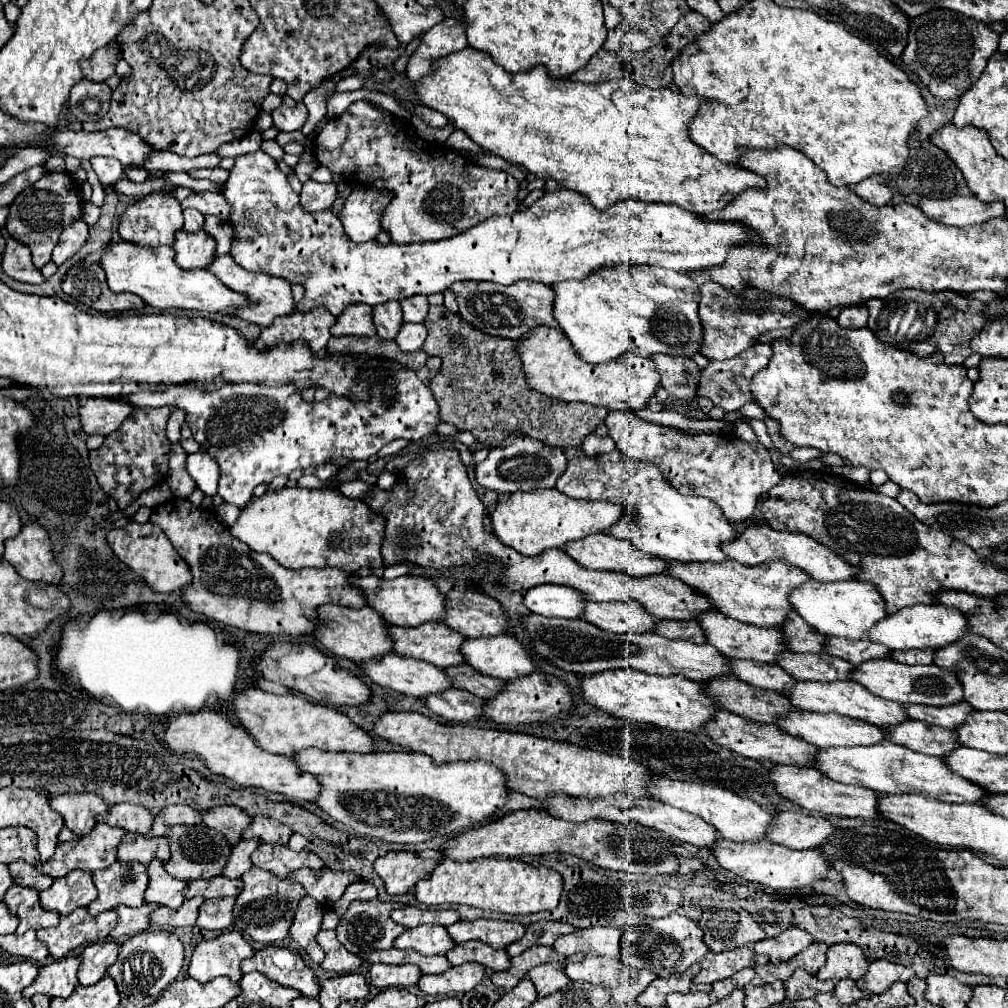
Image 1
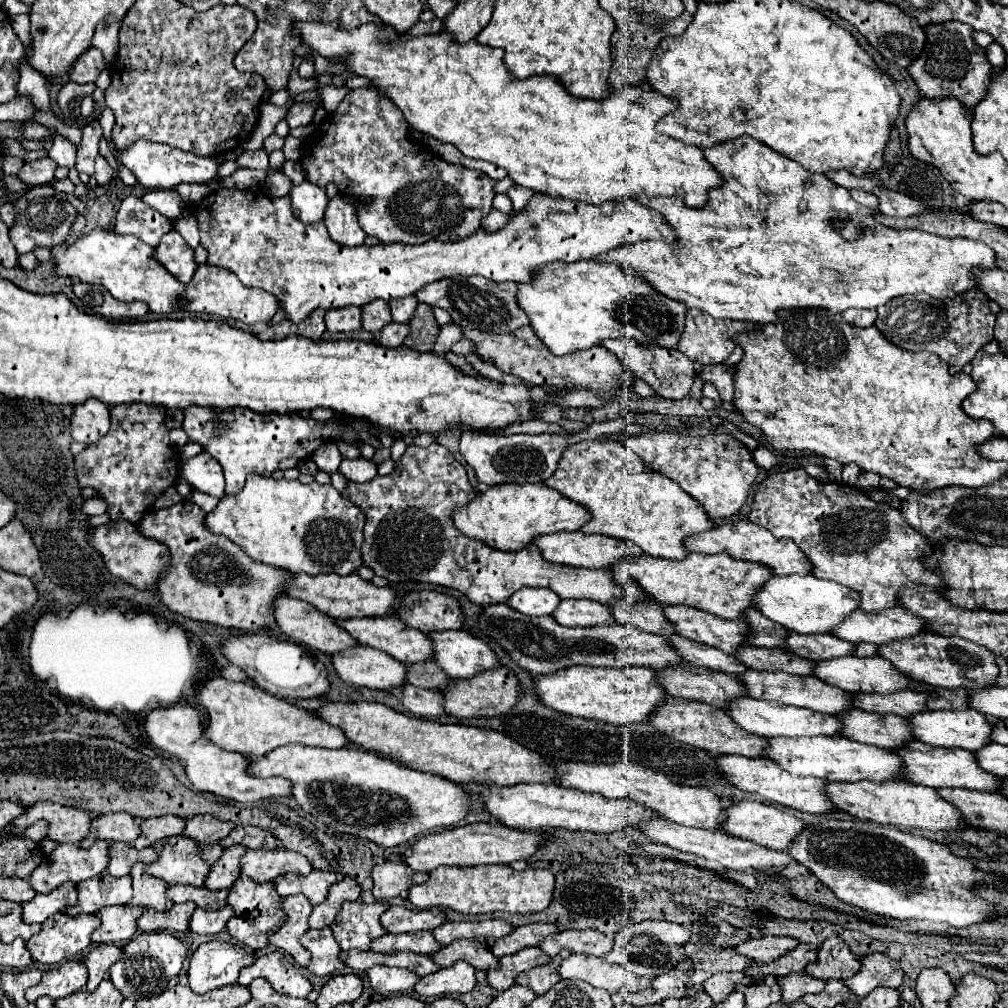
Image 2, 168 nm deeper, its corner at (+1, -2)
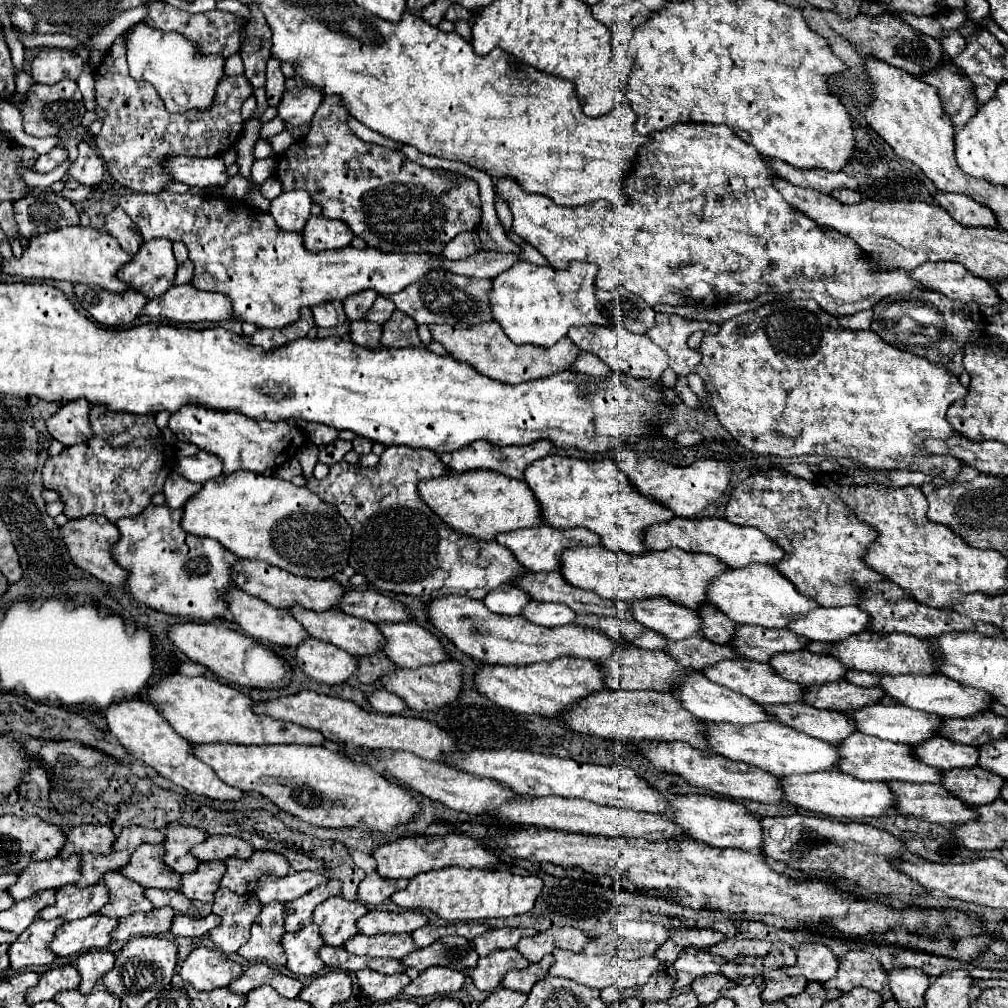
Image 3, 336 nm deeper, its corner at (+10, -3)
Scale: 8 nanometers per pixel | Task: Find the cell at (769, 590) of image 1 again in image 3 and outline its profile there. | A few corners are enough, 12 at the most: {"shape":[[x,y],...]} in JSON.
{"shape":[[575,547],[561,575],[605,599],[697,609],[727,565],[683,549]]}

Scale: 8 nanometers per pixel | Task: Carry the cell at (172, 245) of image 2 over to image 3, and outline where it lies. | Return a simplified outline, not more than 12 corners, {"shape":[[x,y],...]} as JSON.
{"shape":[[169,239],[145,241],[117,273],[149,299],[175,285]]}

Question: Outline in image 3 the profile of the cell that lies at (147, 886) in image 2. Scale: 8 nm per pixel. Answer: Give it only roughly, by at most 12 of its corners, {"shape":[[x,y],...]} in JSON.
{"shape":[[119,871],[105,873],[111,901],[99,911],[127,917],[151,911],[145,887]]}

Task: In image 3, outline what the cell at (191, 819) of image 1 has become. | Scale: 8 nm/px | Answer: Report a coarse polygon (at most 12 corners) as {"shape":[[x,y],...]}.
{"shape":[[125,827],[115,851],[135,851],[141,843],[163,843],[165,835],[147,827]]}

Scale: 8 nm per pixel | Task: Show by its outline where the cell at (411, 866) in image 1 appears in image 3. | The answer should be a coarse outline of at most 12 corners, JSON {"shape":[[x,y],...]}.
{"shape":[[369,873],[359,885],[359,901],[379,905],[397,891],[395,883]]}

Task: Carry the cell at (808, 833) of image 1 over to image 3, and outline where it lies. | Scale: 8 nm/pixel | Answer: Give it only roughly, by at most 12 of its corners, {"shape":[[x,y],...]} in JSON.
{"shape":[[681,795],[669,817],[709,847],[761,849],[761,817],[717,795]]}

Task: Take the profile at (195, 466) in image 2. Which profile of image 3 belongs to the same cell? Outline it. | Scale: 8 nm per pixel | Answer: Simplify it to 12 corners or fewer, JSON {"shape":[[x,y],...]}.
{"shape":[[199,451],[177,461],[177,473],[193,483],[221,475],[221,461]]}

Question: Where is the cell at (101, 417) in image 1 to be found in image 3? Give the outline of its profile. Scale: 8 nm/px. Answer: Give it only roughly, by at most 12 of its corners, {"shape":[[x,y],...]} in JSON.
{"shape":[[71,401],[47,419],[65,447],[89,441],[89,401]]}

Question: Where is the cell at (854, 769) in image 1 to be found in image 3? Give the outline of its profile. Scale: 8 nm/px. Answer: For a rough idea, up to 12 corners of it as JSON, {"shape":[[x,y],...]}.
{"shape":[[777,721],[707,723],[711,749],[777,777],[837,769],[835,745]]}

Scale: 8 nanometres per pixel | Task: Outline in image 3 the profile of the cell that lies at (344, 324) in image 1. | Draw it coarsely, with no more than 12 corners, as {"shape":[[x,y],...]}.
{"shape":[[341,301],[313,307],[317,327],[347,321]]}

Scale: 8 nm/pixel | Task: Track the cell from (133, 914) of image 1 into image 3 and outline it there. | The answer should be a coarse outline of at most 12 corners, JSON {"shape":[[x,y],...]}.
{"shape":[[99,913],[57,929],[59,957],[107,947],[117,919]]}

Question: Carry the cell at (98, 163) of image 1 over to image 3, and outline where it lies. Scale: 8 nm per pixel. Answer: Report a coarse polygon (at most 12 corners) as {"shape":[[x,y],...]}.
{"shape":[[87,141],[67,177],[83,185],[103,181],[103,161]]}

